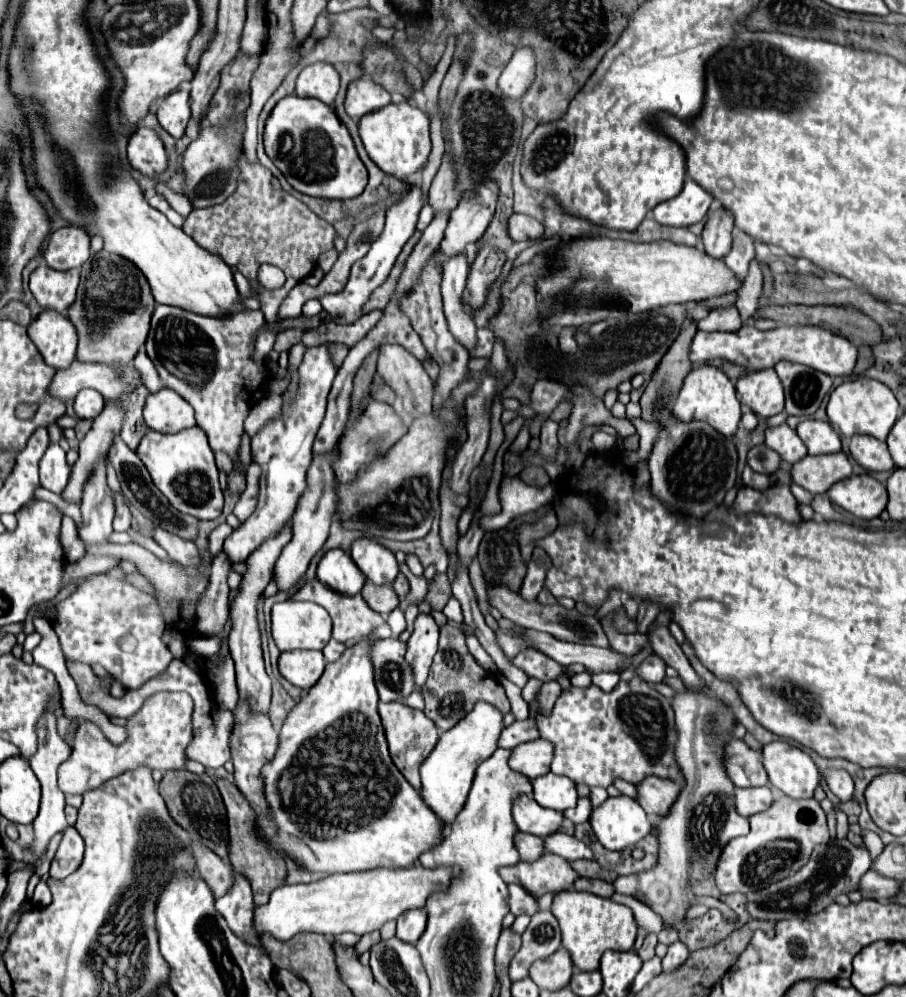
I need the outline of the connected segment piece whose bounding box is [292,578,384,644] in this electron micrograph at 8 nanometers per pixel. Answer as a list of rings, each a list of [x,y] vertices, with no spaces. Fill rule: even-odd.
[[[316,578],[312,582],[306,582],[292,598],[310,600],[326,608],[334,622],[332,638],[342,644],[366,638],[380,624],[384,624],[382,616],[372,612],[360,594],[340,596],[340,592],[332,592]]]

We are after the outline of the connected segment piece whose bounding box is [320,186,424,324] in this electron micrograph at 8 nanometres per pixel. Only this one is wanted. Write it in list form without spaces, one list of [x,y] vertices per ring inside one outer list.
[[[412,186],[396,204],[392,204],[386,212],[386,226],[384,232],[380,234],[380,240],[376,240],[376,244],[372,244],[368,256],[360,258],[356,264],[352,264],[352,272],[350,272],[350,280],[346,284],[346,288],[338,294],[332,296],[322,296],[320,303],[325,311],[330,315],[334,315],[336,324],[352,324],[362,316],[362,306],[366,304],[368,296],[388,278],[402,246],[408,242],[408,238],[414,234],[416,230],[416,220],[418,214],[422,210],[422,188],[420,186]]]

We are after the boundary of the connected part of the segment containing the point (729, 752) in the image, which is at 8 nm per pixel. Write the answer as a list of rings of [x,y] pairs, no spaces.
[[[732,740],[726,748],[726,768],[730,780],[738,788],[768,786],[768,774],[762,766],[760,752],[752,750],[744,740]]]

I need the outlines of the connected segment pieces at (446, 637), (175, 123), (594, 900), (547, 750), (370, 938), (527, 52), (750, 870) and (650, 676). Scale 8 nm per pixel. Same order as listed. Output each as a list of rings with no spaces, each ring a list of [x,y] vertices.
[[[450,624],[440,628],[440,646],[430,666],[430,674],[424,684],[422,696],[426,700],[426,708],[424,708],[426,716],[432,718],[442,732],[452,728],[460,718],[464,718],[478,700],[496,704],[504,714],[510,710],[510,702],[504,694],[504,688],[498,684],[496,676],[486,674],[486,670],[478,666],[474,656],[468,652],[464,634],[456,626],[450,626]]]
[[[176,90],[168,94],[156,110],[160,126],[174,138],[182,138],[190,120],[190,94]]]
[[[562,890],[552,900],[552,914],[562,932],[562,946],[570,952],[578,970],[598,970],[600,958],[606,950],[632,950],[636,940],[636,922],[628,906],[616,904],[610,898],[600,898],[590,892]]]
[[[538,738],[532,742],[524,742],[512,750],[510,768],[528,778],[536,778],[540,774],[550,772],[552,756],[554,756],[554,746],[548,740]]]
[[[370,932],[370,934],[364,934],[364,936],[362,936],[362,940],[356,944],[358,954],[366,952],[366,950],[368,950],[370,946],[374,946],[376,942],[380,942],[380,932]]]
[[[518,48],[504,68],[498,84],[506,96],[520,98],[532,84],[536,72],[536,56],[532,48]]]
[[[776,798],[766,812],[754,814],[750,818],[750,826],[750,832],[746,836],[730,840],[724,848],[724,854],[720,856],[714,880],[722,894],[746,894],[752,890],[762,890],[776,880],[784,880],[786,876],[798,872],[810,860],[812,844],[826,844],[830,840],[826,828],[826,814],[814,798]]]
[[[650,654],[640,666],[640,678],[644,678],[648,684],[656,684],[656,682],[664,680],[664,676],[666,676],[664,670],[666,670],[664,660],[656,654]]]

